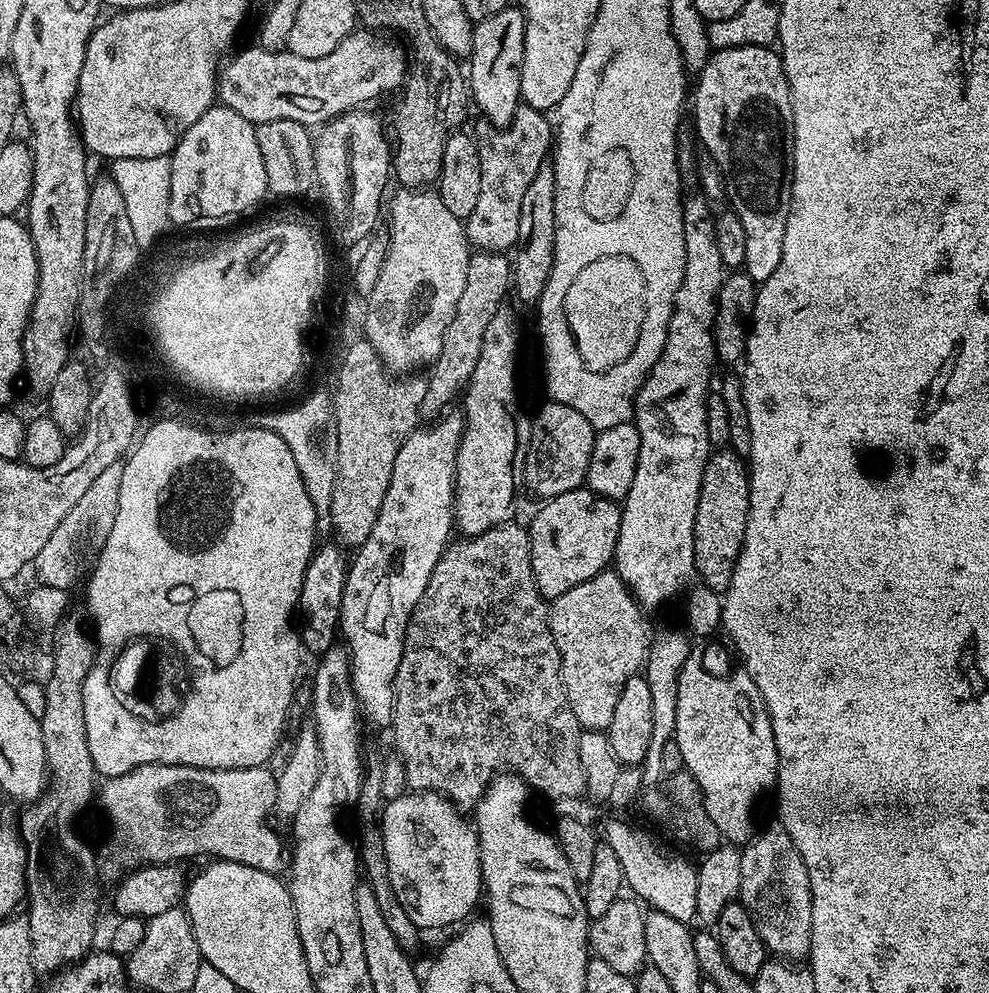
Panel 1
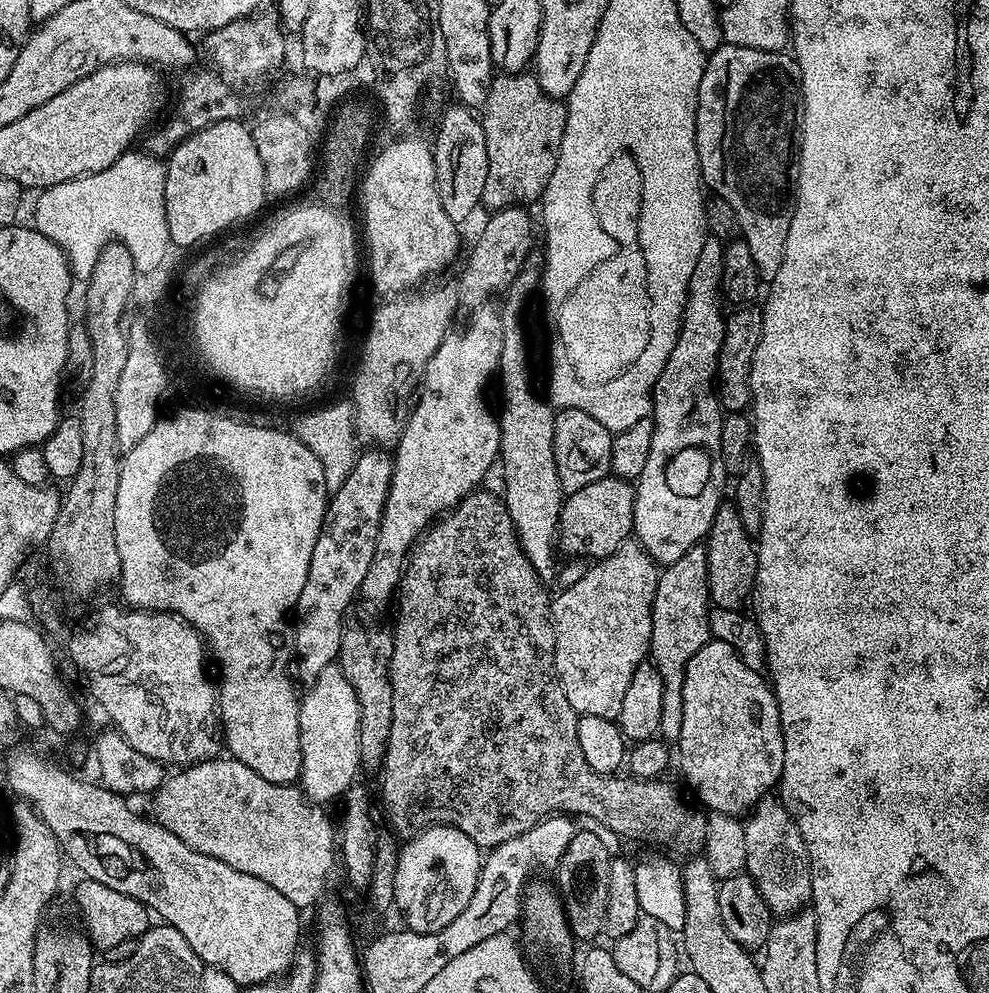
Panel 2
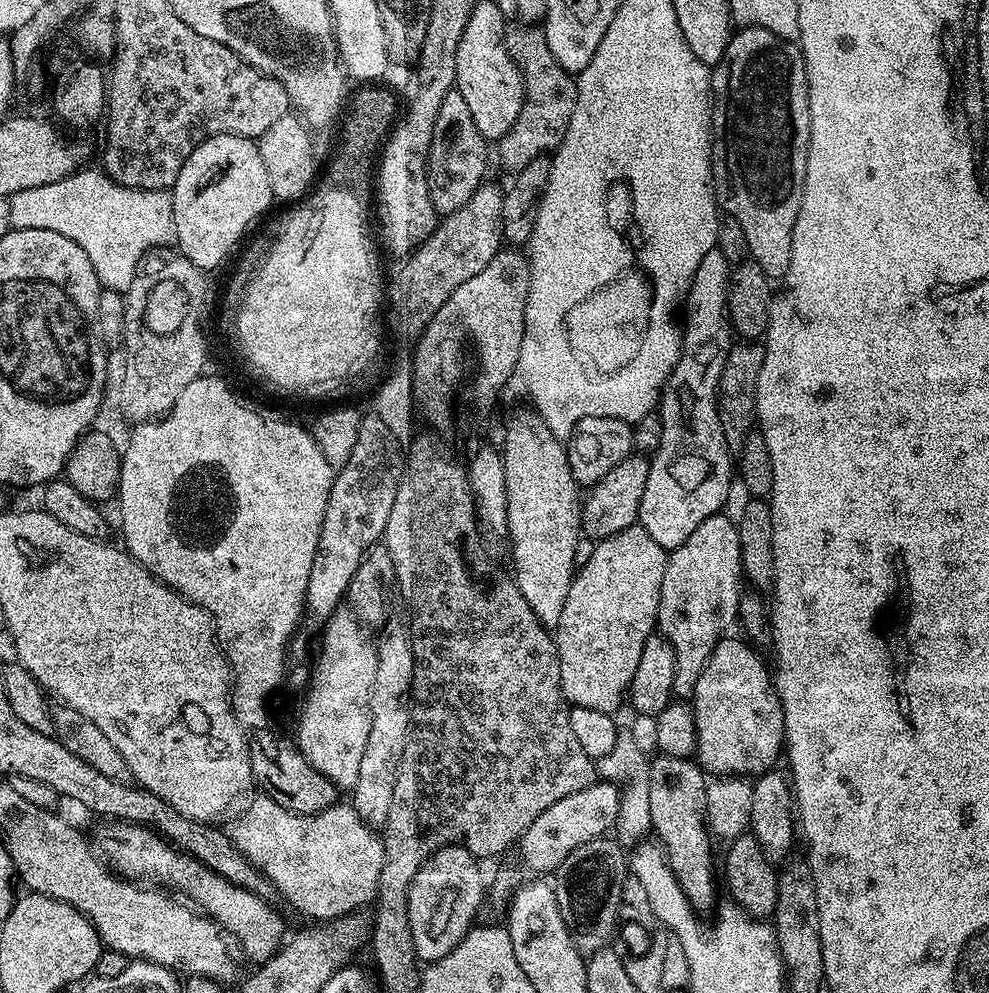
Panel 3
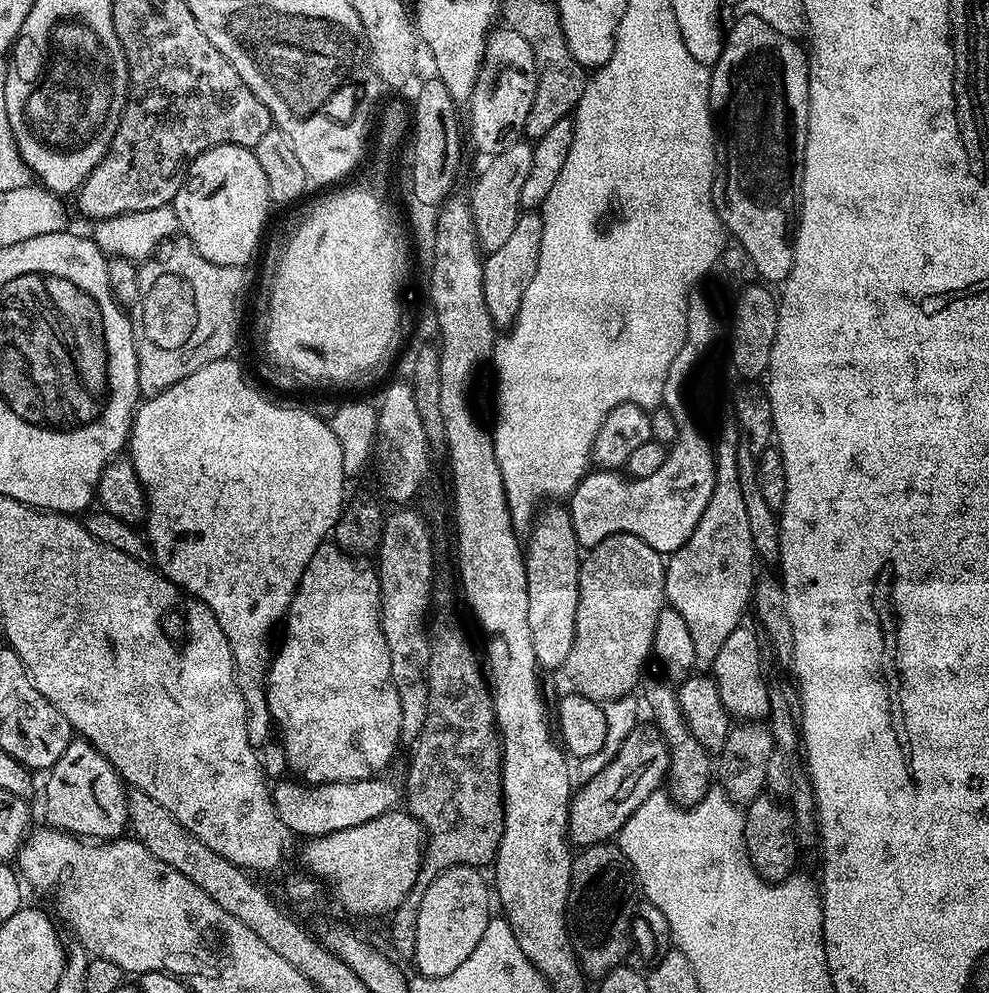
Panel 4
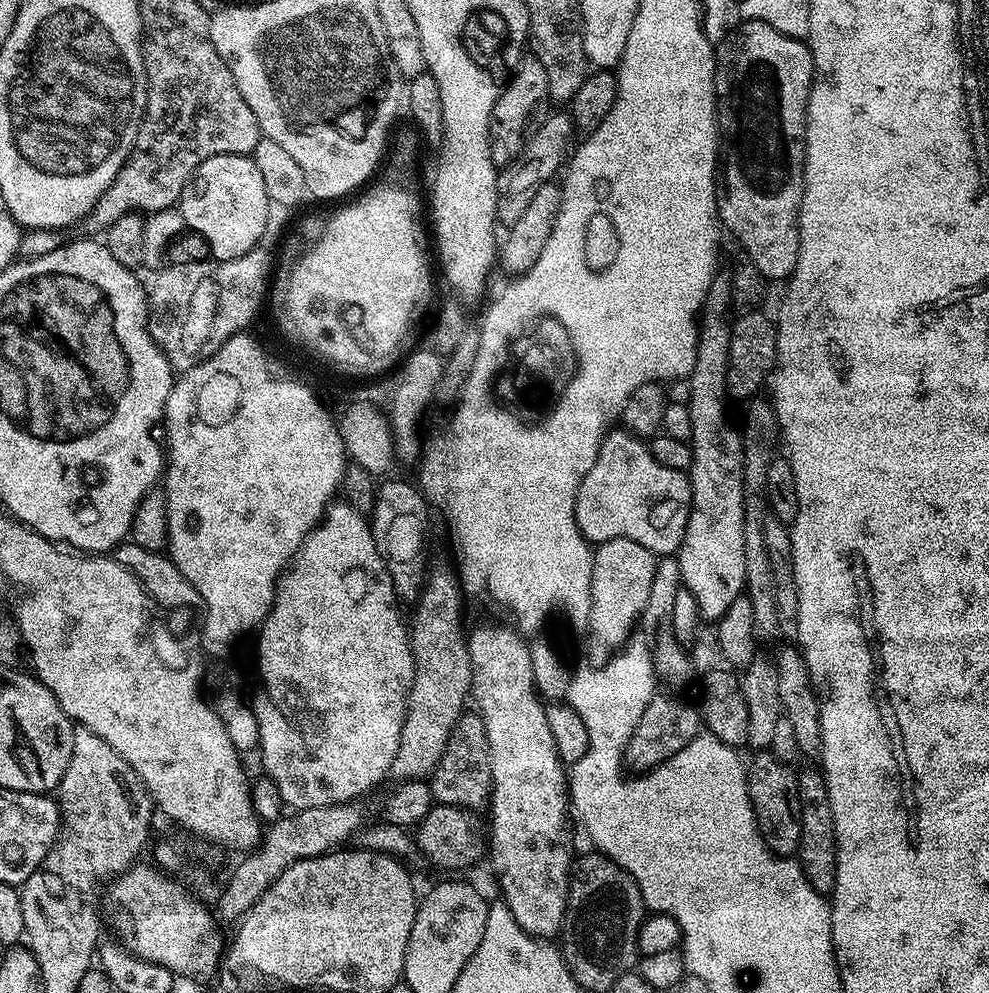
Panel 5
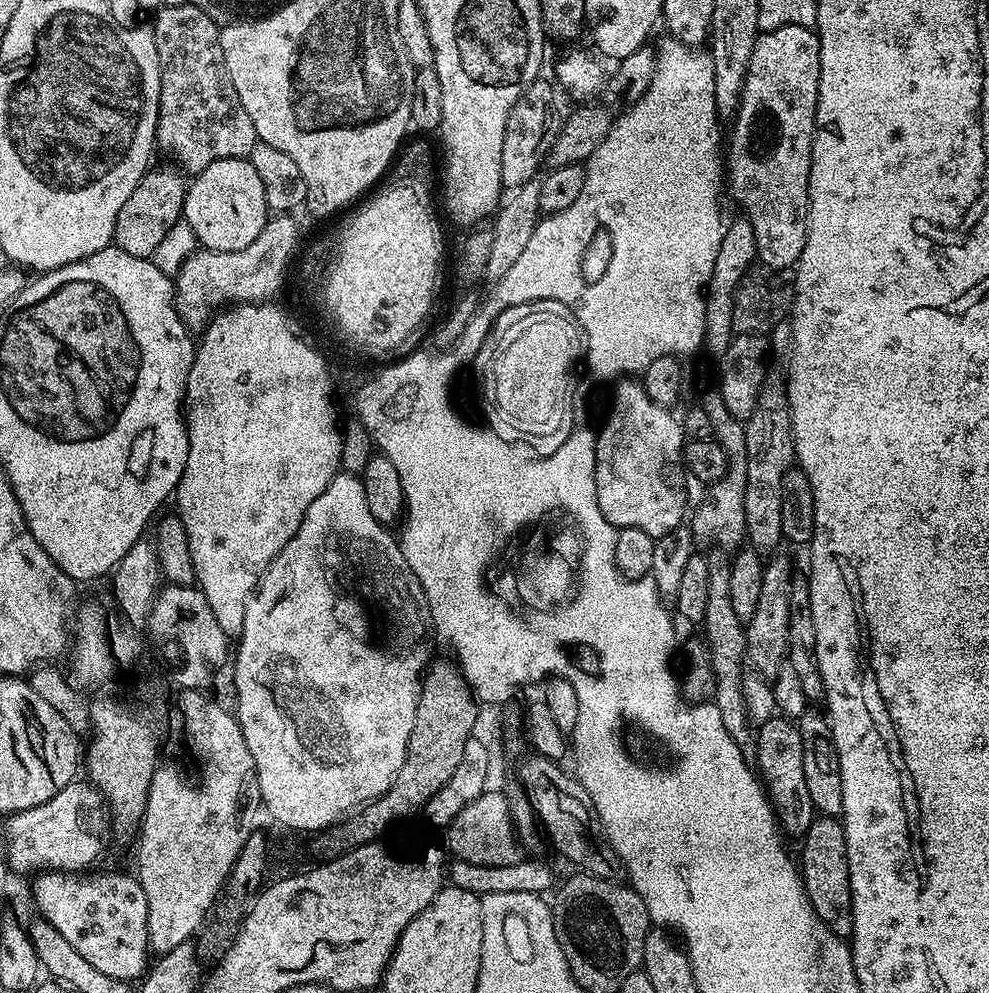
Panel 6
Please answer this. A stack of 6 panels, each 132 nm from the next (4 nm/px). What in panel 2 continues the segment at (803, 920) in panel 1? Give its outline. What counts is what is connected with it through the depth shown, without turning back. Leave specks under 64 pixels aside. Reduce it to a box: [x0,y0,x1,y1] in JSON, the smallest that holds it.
[743,795,812,917]

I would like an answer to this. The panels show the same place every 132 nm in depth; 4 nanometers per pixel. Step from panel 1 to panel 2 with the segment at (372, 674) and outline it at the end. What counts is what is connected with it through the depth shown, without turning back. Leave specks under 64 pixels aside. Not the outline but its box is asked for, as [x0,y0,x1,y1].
[359,306,502,604]

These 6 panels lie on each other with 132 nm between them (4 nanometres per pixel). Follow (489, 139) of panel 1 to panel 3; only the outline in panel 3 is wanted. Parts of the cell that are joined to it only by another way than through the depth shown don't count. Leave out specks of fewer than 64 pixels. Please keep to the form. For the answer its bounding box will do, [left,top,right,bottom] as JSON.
[498,26,576,174]

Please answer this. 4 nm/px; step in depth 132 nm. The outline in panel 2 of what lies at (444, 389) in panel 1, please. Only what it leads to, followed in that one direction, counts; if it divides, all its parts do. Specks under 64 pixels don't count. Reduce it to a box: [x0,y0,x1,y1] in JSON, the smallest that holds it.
[458,206,534,310]

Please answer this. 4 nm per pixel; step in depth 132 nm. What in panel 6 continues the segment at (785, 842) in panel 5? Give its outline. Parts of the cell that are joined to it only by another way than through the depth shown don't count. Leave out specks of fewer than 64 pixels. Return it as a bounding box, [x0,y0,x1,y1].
[754,714,814,838]

